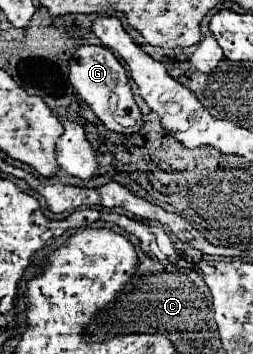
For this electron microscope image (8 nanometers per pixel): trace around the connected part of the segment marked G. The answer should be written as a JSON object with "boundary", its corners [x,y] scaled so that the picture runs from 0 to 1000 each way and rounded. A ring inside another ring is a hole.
{"boundary":[[[316,127],[300,133],[292,155],[285,155],[292,178],[277,178],[277,234],[292,240],[292,251],[316,263],[316,274],[364,302],[364,314],[387,325],[387,336],[458,376],[490,376],[514,381],[530,376],[530,359],[490,359],[474,342],[458,342],[458,331],[435,319],[435,274],[458,268],[466,274],[466,297],[458,297],[458,325],[466,331],[514,331],[522,347],[553,353],[553,308],[522,274],[514,257],[514,234],[506,234],[506,212],[498,195],[482,189],[482,178],[443,155],[443,144],[427,144],[419,133],[395,127]]]}

